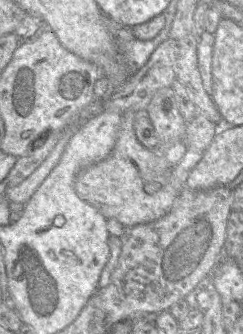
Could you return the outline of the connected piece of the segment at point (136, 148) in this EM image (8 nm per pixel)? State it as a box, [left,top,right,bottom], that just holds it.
[74,113,181,228]

